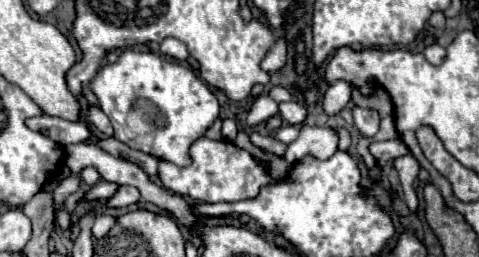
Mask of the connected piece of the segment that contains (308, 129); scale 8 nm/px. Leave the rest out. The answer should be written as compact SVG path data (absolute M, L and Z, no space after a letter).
M302 126L300 138L292 142L284 154L288 162L302 160L304 156L316 156L318 160L328 160L334 156L338 144L338 136L332 128L316 128L316 126Z

